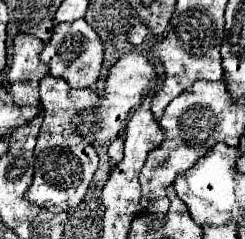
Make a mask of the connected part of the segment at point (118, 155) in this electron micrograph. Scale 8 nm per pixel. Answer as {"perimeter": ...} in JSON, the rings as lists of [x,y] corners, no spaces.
{"perimeter":[[[118,137],[116,141],[110,143],[108,155],[110,155],[110,169],[114,169],[120,163],[120,159],[124,157],[124,137]]]}

